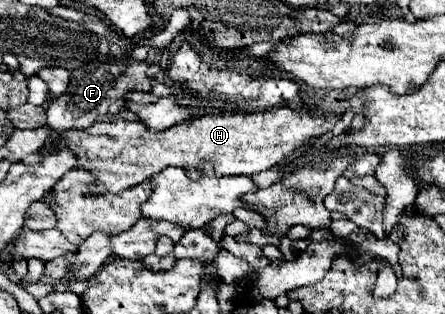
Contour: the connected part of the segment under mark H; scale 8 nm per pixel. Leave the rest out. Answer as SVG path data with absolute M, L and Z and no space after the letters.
M129 92L127 108L135 112L141 122L99 122L87 130L65 132L61 140L61 146L69 146L77 152L79 158L89 160L89 164L85 164L85 170L91 170L97 184L113 194L149 180L151 176L163 172L167 166L181 166L195 178L197 172L203 170L203 164L211 162L217 176L253 176L261 170L273 168L291 152L301 148L307 140L319 138L325 132L333 130L333 126L341 120L339 114L311 116L309 112L297 112L287 106L275 106L263 112L209 114L195 118L197 108L175 102L175 96L157 96L153 92Z

